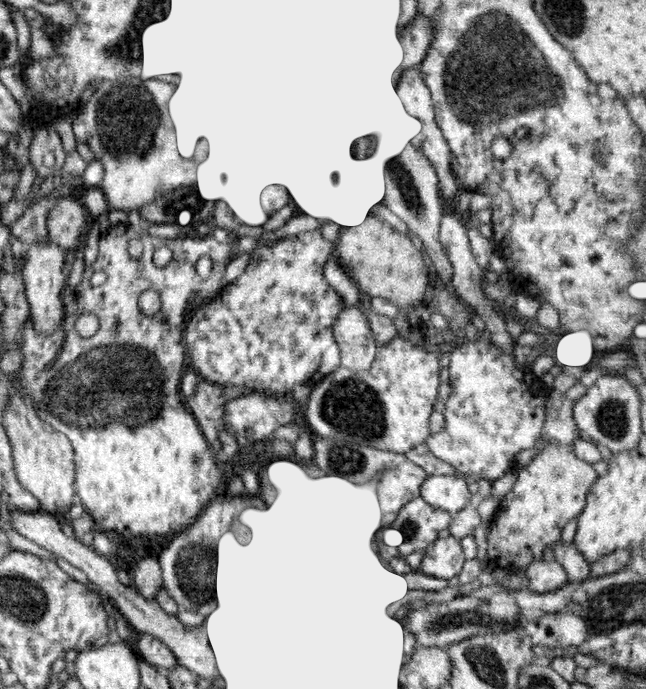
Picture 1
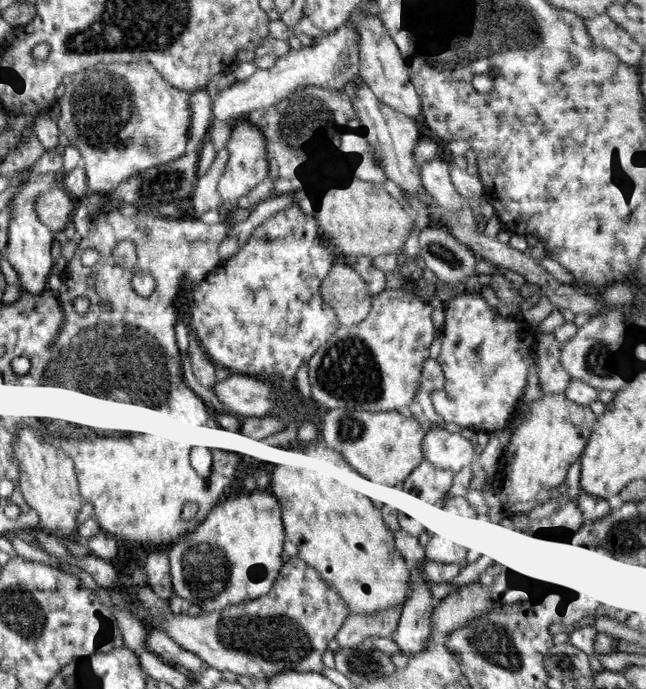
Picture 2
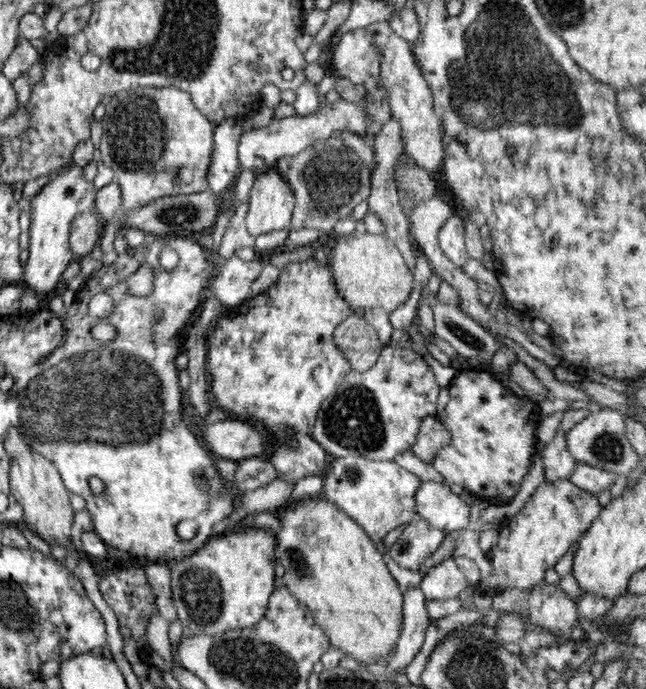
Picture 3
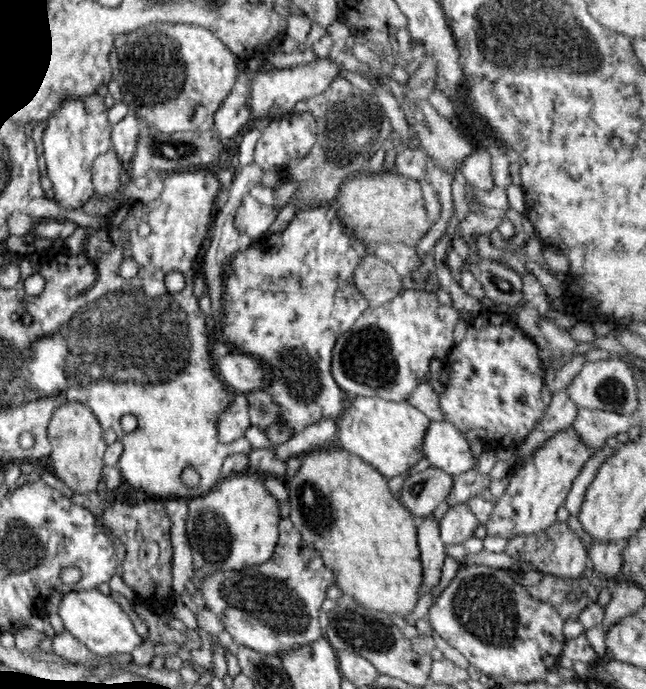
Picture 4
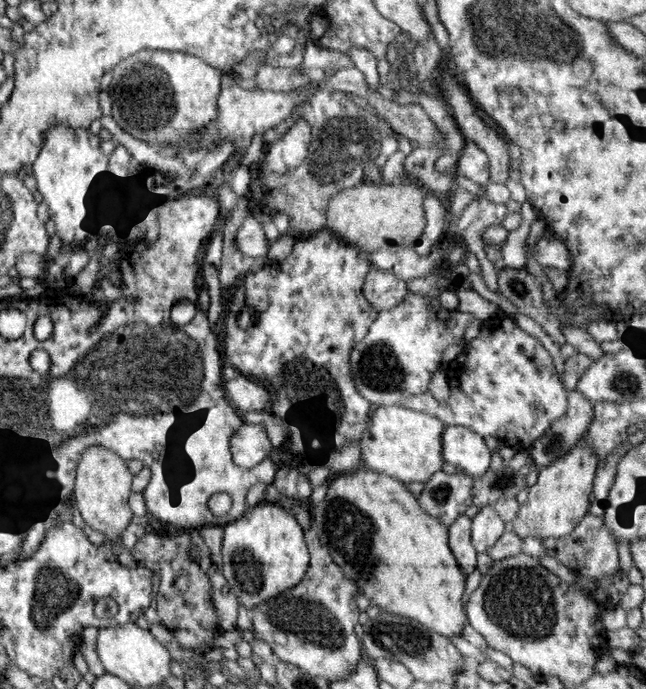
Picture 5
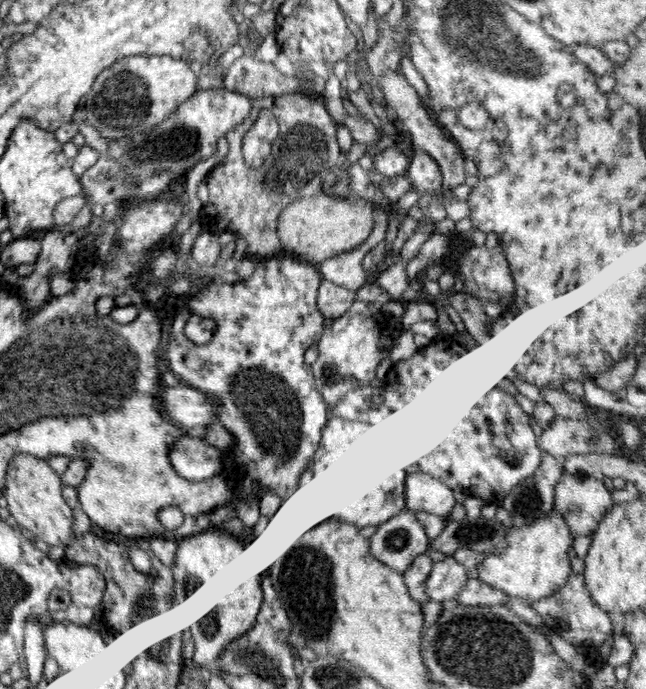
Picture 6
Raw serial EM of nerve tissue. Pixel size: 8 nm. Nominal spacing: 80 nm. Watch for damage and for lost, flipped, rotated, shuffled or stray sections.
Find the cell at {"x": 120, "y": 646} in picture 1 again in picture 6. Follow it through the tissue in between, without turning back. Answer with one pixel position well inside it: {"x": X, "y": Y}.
{"x": 81, "y": 652}

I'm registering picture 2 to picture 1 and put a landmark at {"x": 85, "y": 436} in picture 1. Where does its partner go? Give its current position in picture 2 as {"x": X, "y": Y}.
{"x": 88, "y": 446}

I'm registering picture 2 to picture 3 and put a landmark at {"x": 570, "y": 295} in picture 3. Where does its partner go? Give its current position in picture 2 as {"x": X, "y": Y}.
{"x": 558, "y": 200}

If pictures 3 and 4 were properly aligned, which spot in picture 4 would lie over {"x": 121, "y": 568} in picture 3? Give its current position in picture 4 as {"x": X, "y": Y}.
{"x": 137, "y": 505}

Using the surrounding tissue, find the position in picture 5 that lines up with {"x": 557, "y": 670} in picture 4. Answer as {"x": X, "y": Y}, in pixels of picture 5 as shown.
{"x": 599, "y": 663}

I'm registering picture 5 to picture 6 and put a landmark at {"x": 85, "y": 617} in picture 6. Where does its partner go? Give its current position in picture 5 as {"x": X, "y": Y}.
{"x": 131, "y": 618}

